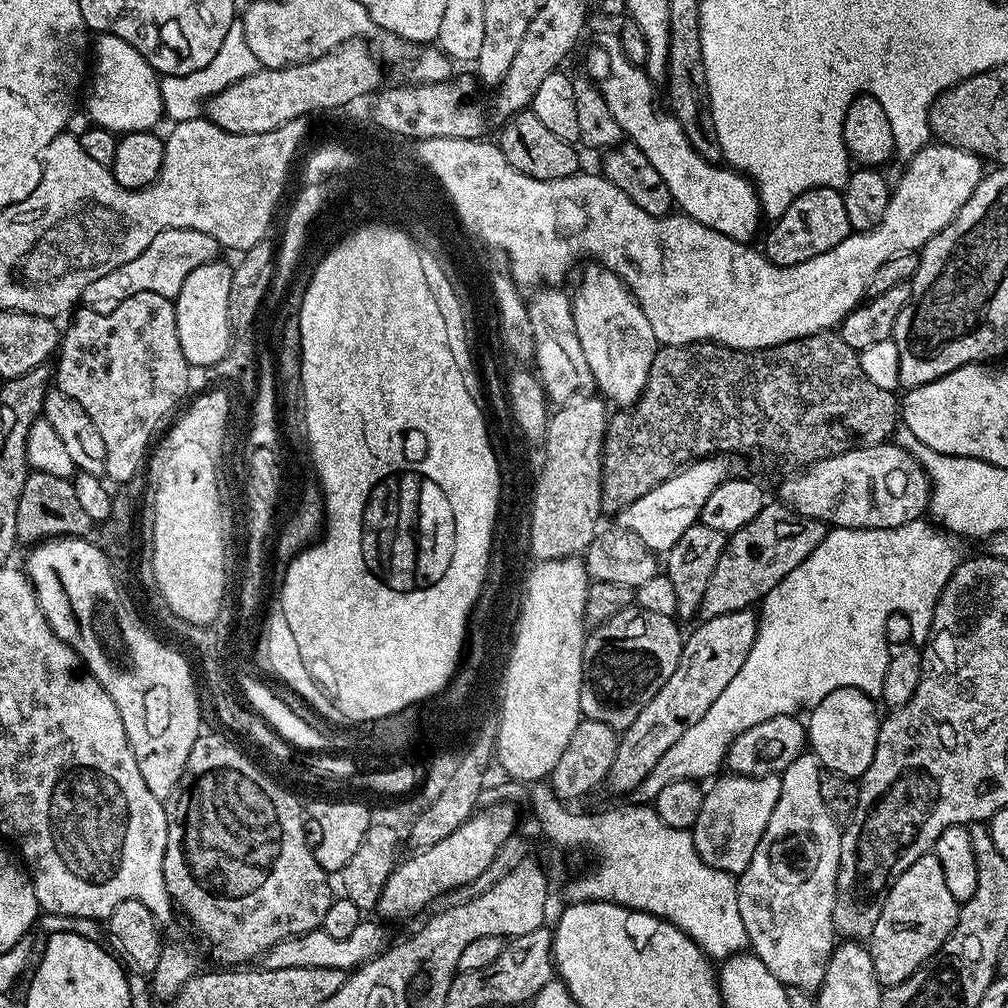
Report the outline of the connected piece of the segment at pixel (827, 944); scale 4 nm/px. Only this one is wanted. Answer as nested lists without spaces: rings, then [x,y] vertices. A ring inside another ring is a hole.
[[[805,754],[798,757],[794,762],[790,762],[790,766],[780,776],[780,797],[778,798],[778,806],[774,806],[774,814],[770,814],[770,822],[766,822],[766,830],[762,834],[762,838],[758,842],[758,850],[754,850],[754,858],[750,858],[750,866],[746,866],[746,870],[741,872],[736,880],[736,889],[738,890],[738,914],[742,914],[742,926],[746,926],[746,934],[748,935],[748,943],[751,951],[758,959],[770,970],[770,974],[774,974],[774,978],[778,978],[788,988],[801,988],[807,992],[819,989],[824,983],[824,975],[826,974],[826,966],[829,958],[832,957],[834,947],[834,929],[832,927],[832,915],[834,914],[834,894],[836,893],[836,875],[838,874],[838,866],[840,865],[840,837],[838,825],[835,820],[829,816],[826,806],[822,802],[822,794],[820,793],[820,778],[822,775],[822,765],[815,756]]]

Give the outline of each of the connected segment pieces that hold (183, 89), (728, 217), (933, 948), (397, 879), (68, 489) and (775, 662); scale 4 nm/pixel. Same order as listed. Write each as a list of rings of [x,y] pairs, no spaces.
[[[234,22],[230,30],[226,30],[226,38],[210,66],[202,70],[194,70],[194,74],[185,76],[160,76],[160,97],[164,103],[164,116],[172,122],[181,120],[195,120],[201,115],[202,109],[212,96],[226,90],[232,83],[236,83],[247,75],[254,75],[258,65],[253,51],[244,41],[244,25]]]
[[[612,34],[608,40],[608,52],[604,48],[592,48],[588,52],[587,75],[593,84],[600,89],[602,98],[606,98],[606,106],[610,106],[610,114],[618,118],[618,126],[622,126],[625,137],[636,144],[650,158],[650,166],[662,174],[662,182],[672,195],[672,203],[683,215],[691,220],[702,222],[702,226],[710,226],[710,230],[718,230],[718,234],[726,234],[730,238],[741,242],[751,241],[751,236],[760,228],[762,213],[760,210],[760,196],[756,192],[756,185],[747,176],[733,170],[731,167],[706,160],[699,156],[690,146],[686,134],[680,123],[671,116],[663,107],[656,108],[656,96],[652,93],[653,81],[649,80],[643,67],[629,62],[626,54],[622,54],[619,35]]]
[[[935,854],[918,858],[918,862],[901,874],[888,891],[882,914],[878,914],[878,922],[874,922],[874,930],[866,944],[881,986],[906,982],[906,978],[933,959],[956,929],[959,916],[960,904],[946,886],[942,862],[938,862]]]
[[[503,802],[481,807],[442,842],[417,851],[412,854],[416,856],[409,860],[401,859],[390,874],[375,911],[381,912],[388,920],[408,920],[418,915],[427,904],[434,903],[439,896],[474,883],[479,876],[487,877],[496,857],[504,852],[504,844],[514,836],[512,819],[516,812],[509,804]]]
[[[29,471],[18,498],[16,515],[16,539],[21,545],[35,546],[42,540],[55,540],[58,536],[83,537],[87,533],[84,531],[93,524],[90,514],[84,513],[78,497],[74,495],[72,480],[57,478],[55,474]]]
[[[924,518],[897,528],[832,528],[825,531],[822,542],[818,542],[818,550],[814,550],[806,562],[790,570],[774,590],[765,594],[758,608],[754,646],[750,654],[746,654],[742,670],[738,670],[730,686],[718,694],[714,706],[710,706],[694,726],[687,728],[662,758],[658,758],[654,770],[650,770],[630,794],[631,803],[651,805],[670,782],[704,782],[707,776],[715,777],[725,767],[728,748],[740,734],[775,716],[796,716],[800,711],[811,710],[834,690],[857,688],[870,697],[879,698],[890,655],[888,619],[895,612],[901,612],[912,627],[913,638],[920,640],[916,642],[927,641],[938,598],[956,567],[962,563],[955,542],[951,535],[937,530]]]

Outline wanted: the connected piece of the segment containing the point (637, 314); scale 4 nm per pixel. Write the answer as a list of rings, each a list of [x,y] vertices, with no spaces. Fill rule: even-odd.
[[[588,262],[583,265],[580,277],[576,280],[576,289],[571,289],[572,317],[574,330],[578,330],[578,342],[582,346],[582,354],[586,354],[586,366],[590,366],[592,384],[598,389],[605,401],[620,404],[616,406],[632,406],[640,399],[648,381],[650,362],[654,362],[654,354],[658,341],[654,330],[650,330],[650,321],[640,308],[640,303],[632,296],[631,290],[614,275],[609,268],[603,268],[599,262]]]

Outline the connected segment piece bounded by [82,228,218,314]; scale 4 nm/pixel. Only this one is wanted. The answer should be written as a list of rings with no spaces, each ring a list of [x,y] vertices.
[[[171,228],[154,238],[138,258],[126,262],[126,266],[118,266],[118,270],[110,270],[110,274],[102,274],[90,286],[86,286],[82,297],[83,307],[94,310],[98,314],[110,314],[126,302],[134,294],[153,292],[174,298],[182,290],[186,278],[190,278],[193,270],[198,270],[206,262],[217,259],[218,245],[210,234],[202,234],[202,230],[193,228]]]

